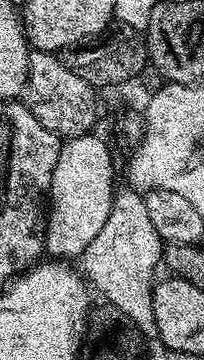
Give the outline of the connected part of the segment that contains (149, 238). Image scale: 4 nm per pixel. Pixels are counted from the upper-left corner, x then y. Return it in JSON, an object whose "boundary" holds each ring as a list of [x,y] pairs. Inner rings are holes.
{"boundary":[[[133,188],[125,189],[115,193],[114,207],[108,212],[104,228],[100,228],[96,240],[84,248],[80,273],[93,289],[95,286],[106,297],[103,299],[109,305],[119,306],[129,316],[143,339],[154,340],[158,336],[154,323],[154,273],[160,270],[164,243],[148,217],[145,197]]]}

